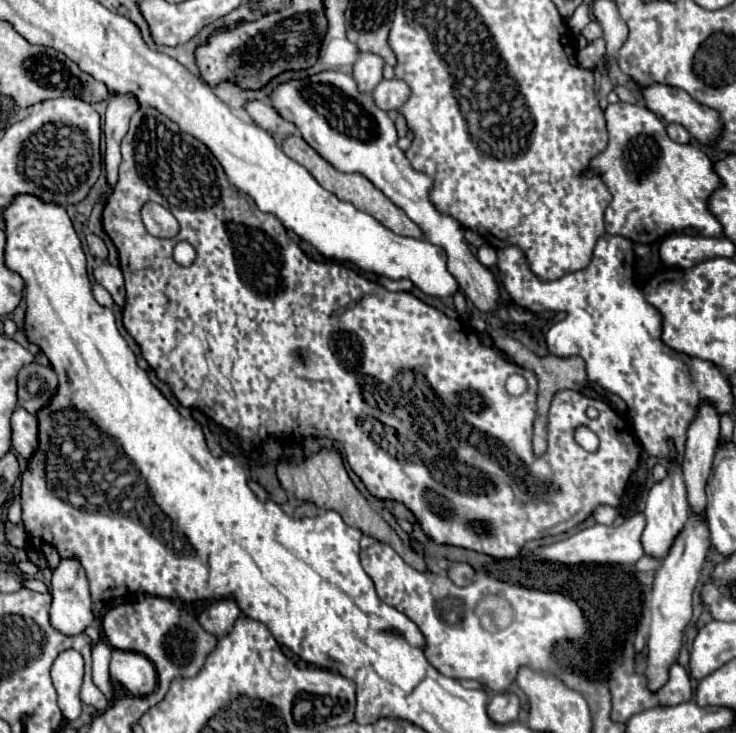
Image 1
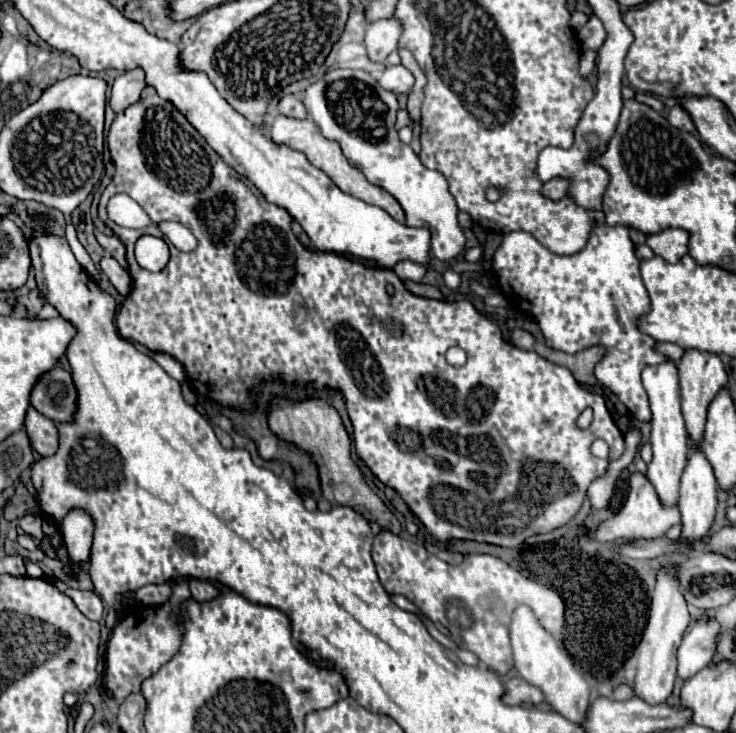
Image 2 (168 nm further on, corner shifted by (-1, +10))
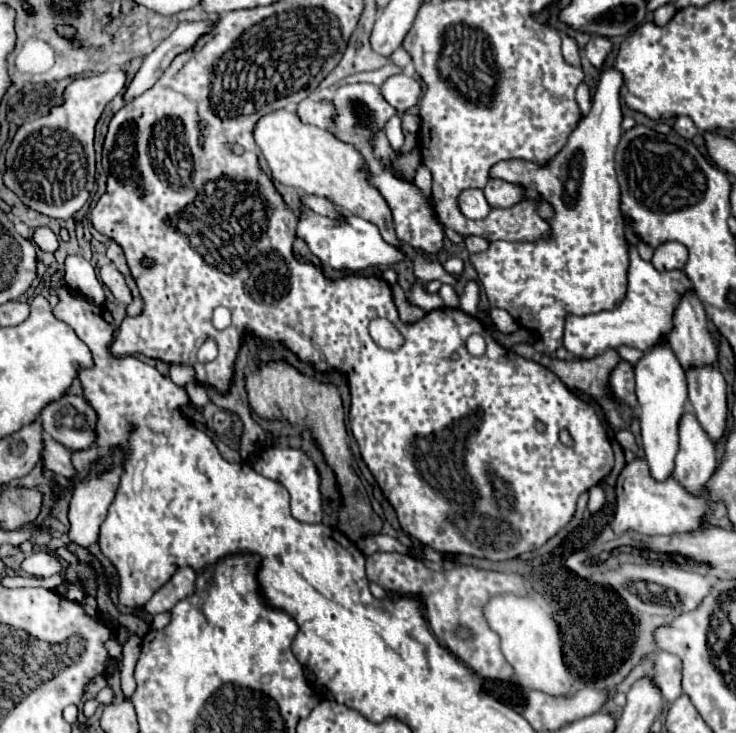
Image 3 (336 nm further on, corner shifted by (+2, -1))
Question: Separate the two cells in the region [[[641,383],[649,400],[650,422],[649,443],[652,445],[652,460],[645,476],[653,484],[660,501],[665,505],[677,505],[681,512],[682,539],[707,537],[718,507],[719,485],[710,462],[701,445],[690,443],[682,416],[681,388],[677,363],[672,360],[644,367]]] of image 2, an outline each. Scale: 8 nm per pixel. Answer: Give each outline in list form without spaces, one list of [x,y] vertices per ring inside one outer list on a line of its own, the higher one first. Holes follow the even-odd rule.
[[[672,360],[661,361],[661,364],[644,367],[641,372],[641,383],[649,400],[649,411],[652,412],[650,422],[649,443],[652,445],[652,460],[645,476],[653,484],[660,501],[665,505],[677,505],[681,473],[684,471],[685,459],[688,455],[688,431],[682,416],[681,388],[677,363]]]
[[[691,443],[685,459],[684,471],[681,473],[679,500],[677,506],[681,512],[682,539],[701,539],[707,537],[718,507],[719,485],[710,462],[701,445]]]

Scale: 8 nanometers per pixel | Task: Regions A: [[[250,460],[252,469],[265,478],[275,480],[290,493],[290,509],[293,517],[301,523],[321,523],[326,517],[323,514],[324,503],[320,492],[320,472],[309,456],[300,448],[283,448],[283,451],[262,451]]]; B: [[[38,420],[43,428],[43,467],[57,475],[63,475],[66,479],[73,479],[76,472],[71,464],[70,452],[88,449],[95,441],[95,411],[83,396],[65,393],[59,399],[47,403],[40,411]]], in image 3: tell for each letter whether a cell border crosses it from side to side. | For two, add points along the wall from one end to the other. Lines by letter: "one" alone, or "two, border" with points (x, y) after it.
A: one
B: two, border (43, 435), (49, 435), (70, 451)

